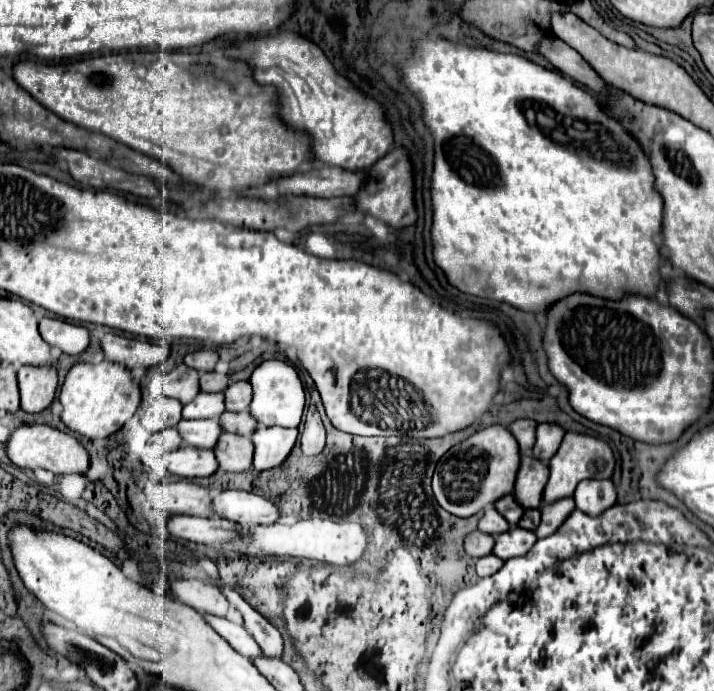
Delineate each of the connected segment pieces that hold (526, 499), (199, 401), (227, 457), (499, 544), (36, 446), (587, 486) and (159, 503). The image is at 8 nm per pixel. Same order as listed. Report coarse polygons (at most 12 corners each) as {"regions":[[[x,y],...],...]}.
{"regions":[[[524,456],[514,484],[522,508],[540,508],[548,466]],[[200,392],[182,408],[182,418],[218,418],[224,394]],[[224,432],[214,446],[220,470],[252,468],[252,440]],[[510,528],[494,536],[502,560],[524,556],[536,542],[534,532]],[[20,424],[4,442],[18,468],[84,474],[88,454],[48,424]],[[584,480],[576,508],[598,516],[616,502],[612,480]],[[156,482],[142,504],[166,514],[214,516],[208,488]]]}

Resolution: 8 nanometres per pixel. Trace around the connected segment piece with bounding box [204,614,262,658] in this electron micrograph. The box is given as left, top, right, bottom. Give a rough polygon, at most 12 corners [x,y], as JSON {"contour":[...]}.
{"contour":[[204,614],[204,620],[242,656],[262,654],[244,626]]}

